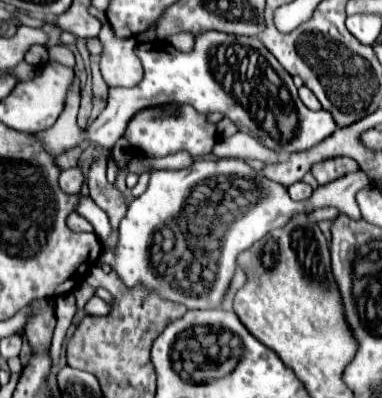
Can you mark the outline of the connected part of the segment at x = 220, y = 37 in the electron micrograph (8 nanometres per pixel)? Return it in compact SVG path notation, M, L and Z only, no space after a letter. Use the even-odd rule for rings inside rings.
M204 32L196 36L194 50L184 54L178 52L166 40L152 40L138 44L134 54L140 58L144 66L144 78L140 84L132 88L116 88L110 90L108 104L102 114L88 128L80 128L76 124L76 110L80 96L68 100L68 108L60 114L58 122L36 134L42 148L58 158L64 152L80 146L86 140L100 144L102 148L112 148L116 138L126 132L128 122L146 108L156 108L164 104L190 104L200 114L220 112L224 118L232 120L238 130L252 134L260 144L278 152L300 152L316 146L324 138L328 138L336 124L326 110L312 112L302 104L292 104L292 126L286 126L286 106L280 110L280 72L282 66L278 60L266 50L266 46L258 38L240 38L234 34L220 32Z

